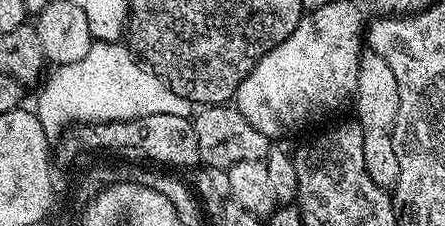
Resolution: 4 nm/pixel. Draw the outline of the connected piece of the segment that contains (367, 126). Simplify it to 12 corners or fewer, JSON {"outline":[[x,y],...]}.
{"outline":[[381,54],[360,56],[354,104],[365,170],[394,189],[397,77]]}

